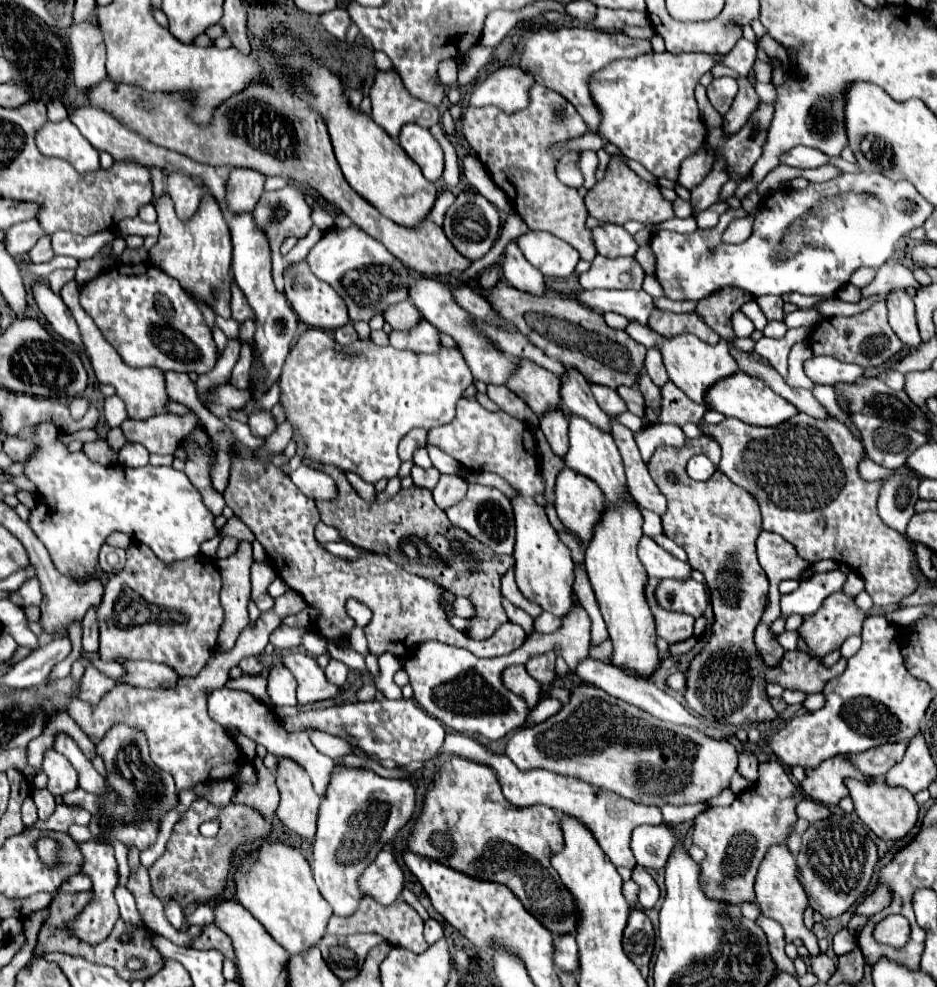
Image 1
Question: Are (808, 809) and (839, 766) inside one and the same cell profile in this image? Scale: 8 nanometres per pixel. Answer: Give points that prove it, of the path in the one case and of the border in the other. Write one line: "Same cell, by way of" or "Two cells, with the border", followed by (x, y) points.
Two cells, with the border (805, 796), (810, 796), (812, 799), (815, 799), (816, 801), (819, 801), (820, 803), (827, 805), (829, 808), (834, 809)

